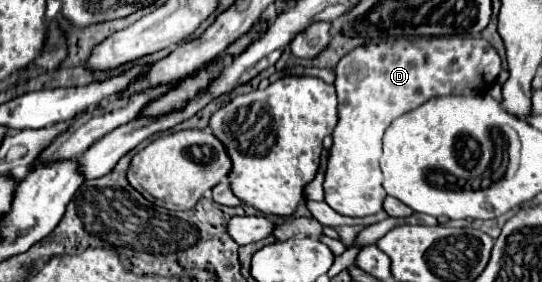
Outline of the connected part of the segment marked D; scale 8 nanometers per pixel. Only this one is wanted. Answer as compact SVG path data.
M386 37L386 41L371 40L362 47L346 53L336 65L336 93L338 93L338 125L334 129L334 143L330 147L328 171L324 181L324 201L340 215L366 217L382 211L386 191L382 187L382 171L378 157L382 153L382 135L386 127L400 115L420 107L434 95L486 95L498 77L502 65L496 49L486 39L462 37Z

